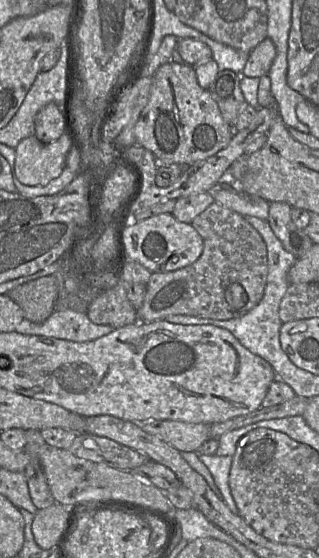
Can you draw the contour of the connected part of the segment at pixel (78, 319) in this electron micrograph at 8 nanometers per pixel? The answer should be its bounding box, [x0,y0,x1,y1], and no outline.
[16,309,115,342]

